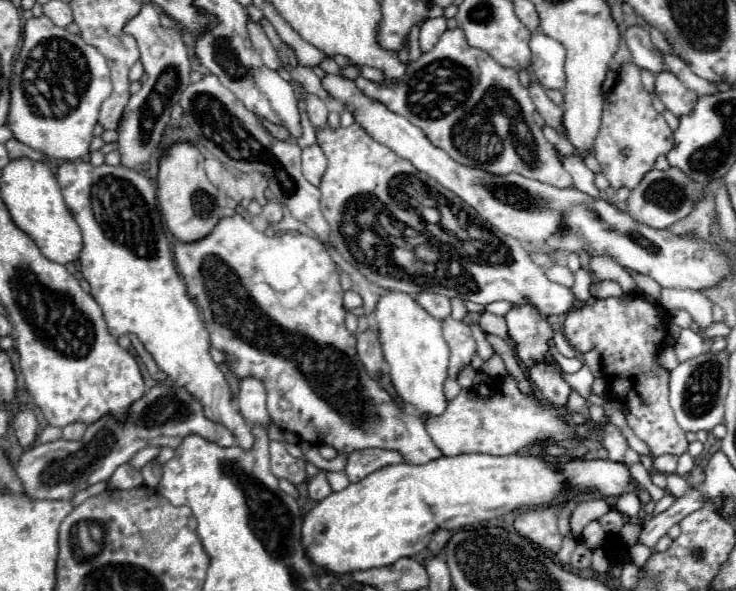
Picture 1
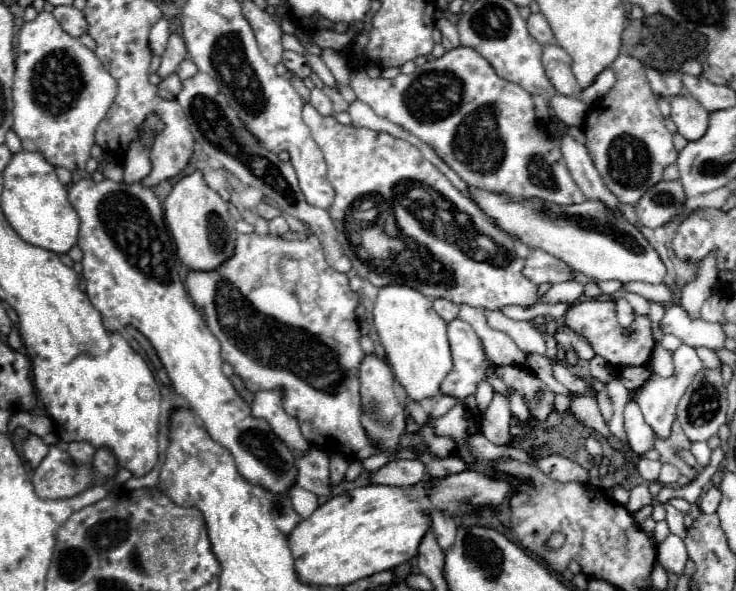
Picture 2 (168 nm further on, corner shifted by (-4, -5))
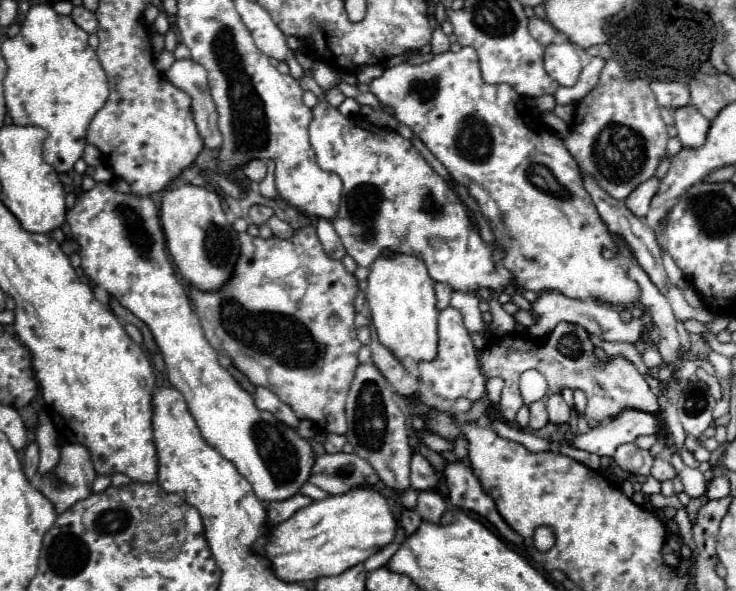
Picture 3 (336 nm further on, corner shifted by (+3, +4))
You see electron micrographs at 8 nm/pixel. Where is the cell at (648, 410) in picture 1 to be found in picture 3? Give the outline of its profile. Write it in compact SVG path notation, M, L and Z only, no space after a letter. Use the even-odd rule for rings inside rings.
M672 455L672 465L676 469L676 475L682 479L684 483L684 493L690 497L704 497L706 493L706 479L702 475L700 469L690 469L684 465L684 461L680 459L680 455Z

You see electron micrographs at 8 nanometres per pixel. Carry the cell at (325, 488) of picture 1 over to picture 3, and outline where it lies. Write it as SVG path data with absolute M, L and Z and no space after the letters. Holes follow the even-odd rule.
M330 433L328 439L326 439L326 443L324 443L324 449L326 449L328 453L338 453L338 451L342 451L344 443L346 443L346 437L344 437L344 435Z

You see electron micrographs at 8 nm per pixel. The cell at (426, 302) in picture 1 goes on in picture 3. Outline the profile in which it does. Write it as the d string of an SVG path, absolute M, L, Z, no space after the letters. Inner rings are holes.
M436 283L434 285L436 291L436 307L438 309L446 309L450 305L450 297L452 297L452 287L444 285L444 283Z

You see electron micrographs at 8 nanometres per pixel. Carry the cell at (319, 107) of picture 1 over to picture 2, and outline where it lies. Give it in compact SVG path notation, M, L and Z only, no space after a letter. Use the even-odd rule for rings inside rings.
M313 88L311 90L311 98L309 102L315 106L315 110L321 114L321 116L333 116L333 106L331 106L331 100L319 90L319 88Z

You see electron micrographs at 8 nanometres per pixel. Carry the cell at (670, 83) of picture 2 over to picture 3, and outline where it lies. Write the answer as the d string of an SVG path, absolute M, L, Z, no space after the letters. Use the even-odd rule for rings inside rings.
M656 81L656 83L650 85L650 89L654 91L660 107L666 107L666 109L674 111L674 109L680 109L684 105L690 105L688 87L682 85L682 83L678 83L678 81L672 81L672 83Z

